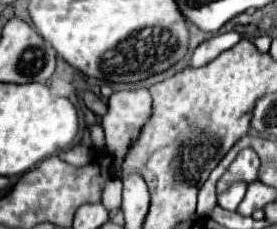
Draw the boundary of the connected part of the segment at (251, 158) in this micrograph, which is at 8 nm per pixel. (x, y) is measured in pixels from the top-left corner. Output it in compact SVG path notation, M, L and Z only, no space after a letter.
M245 148L237 158L235 162L229 166L229 170L223 174L223 178L219 180L217 184L217 194L219 192L225 192L231 184L235 182L245 182L245 184L251 184L255 180L259 180L259 156L251 150L251 148Z

